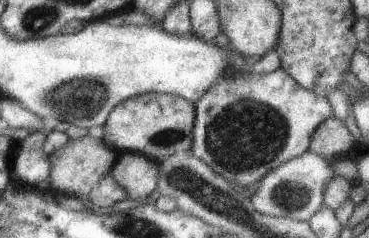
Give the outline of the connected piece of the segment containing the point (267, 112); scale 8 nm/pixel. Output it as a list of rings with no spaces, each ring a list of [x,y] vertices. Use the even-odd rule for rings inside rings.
[[[281,68],[268,74],[232,74],[219,80],[195,105],[196,120],[192,131],[192,154],[204,161],[225,181],[242,186],[254,185],[282,163],[298,158],[309,150],[312,133],[324,121],[335,116],[336,110],[326,96],[301,87]]]

